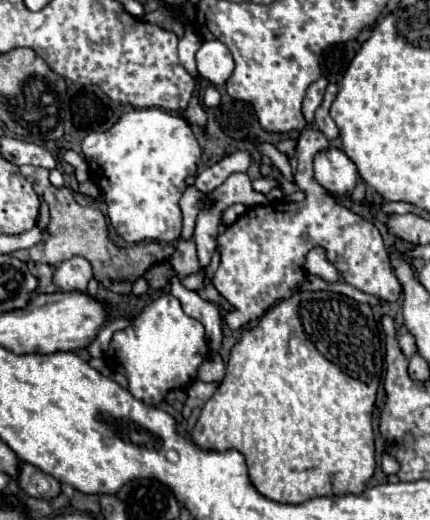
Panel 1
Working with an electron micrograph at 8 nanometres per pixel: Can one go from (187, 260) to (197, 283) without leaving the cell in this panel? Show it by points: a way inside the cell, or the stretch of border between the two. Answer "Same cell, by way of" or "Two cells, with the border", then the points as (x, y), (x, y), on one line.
Two cells, with the border (181, 279), (186, 278), (186, 276), (189, 276), (190, 274), (198, 273), (201, 270)

